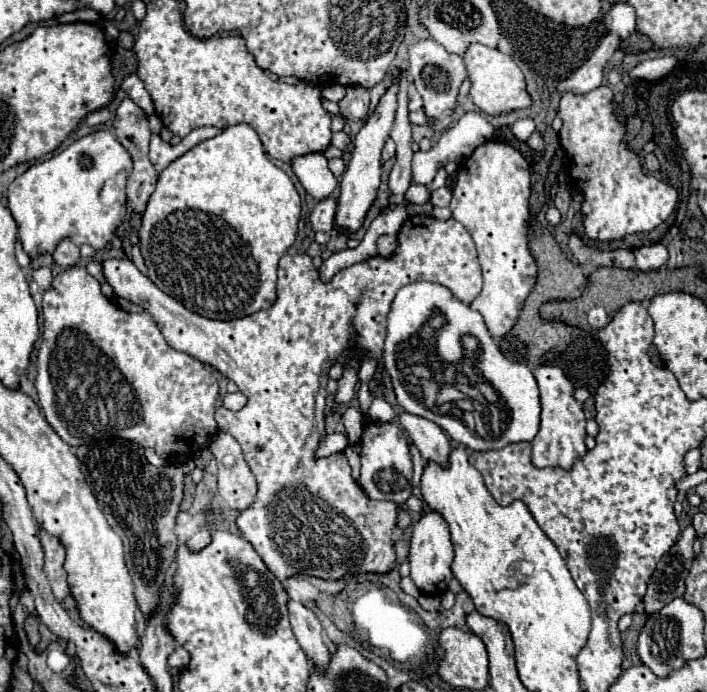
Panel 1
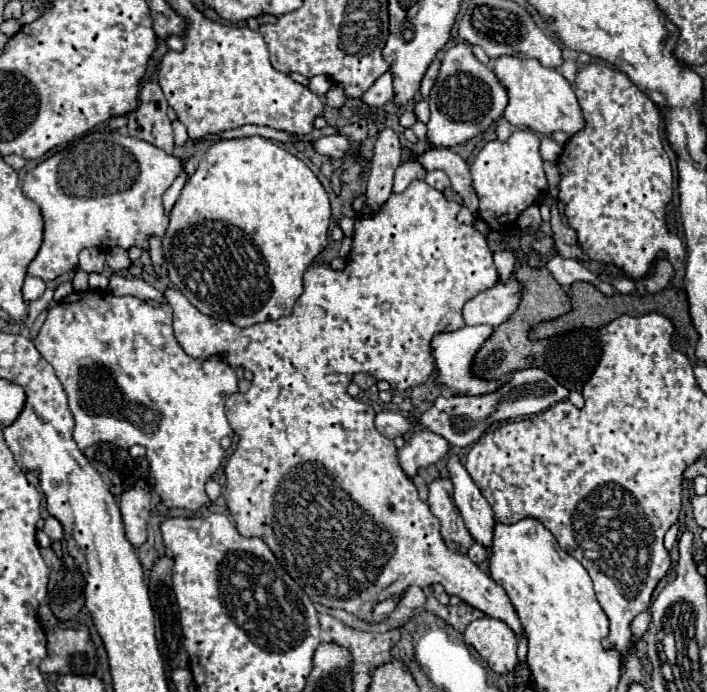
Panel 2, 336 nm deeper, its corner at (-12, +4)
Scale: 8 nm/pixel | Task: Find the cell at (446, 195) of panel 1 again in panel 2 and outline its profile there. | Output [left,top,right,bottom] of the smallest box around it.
[424,170,450,192]

